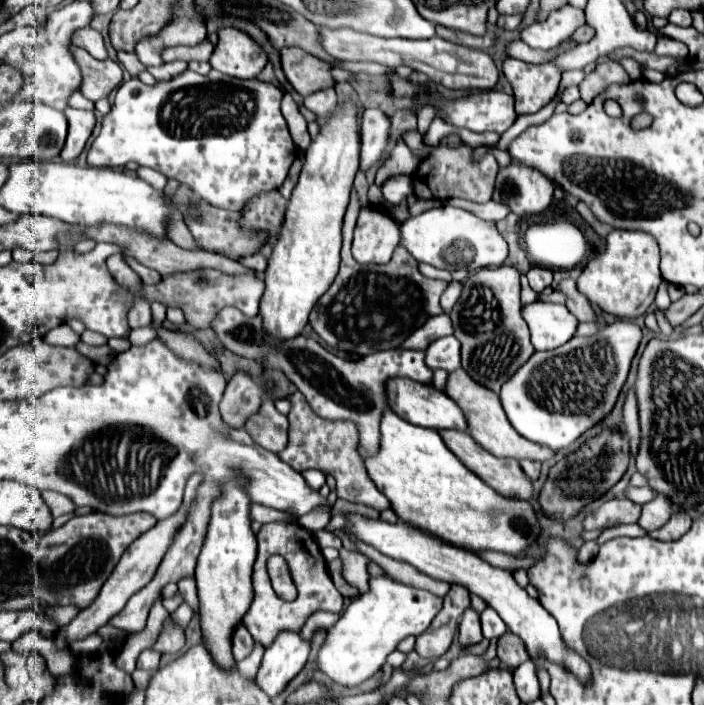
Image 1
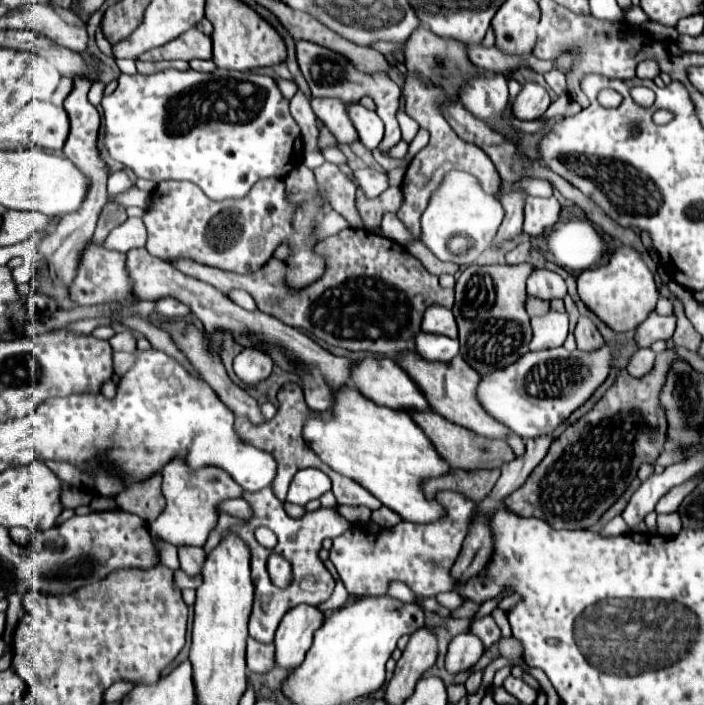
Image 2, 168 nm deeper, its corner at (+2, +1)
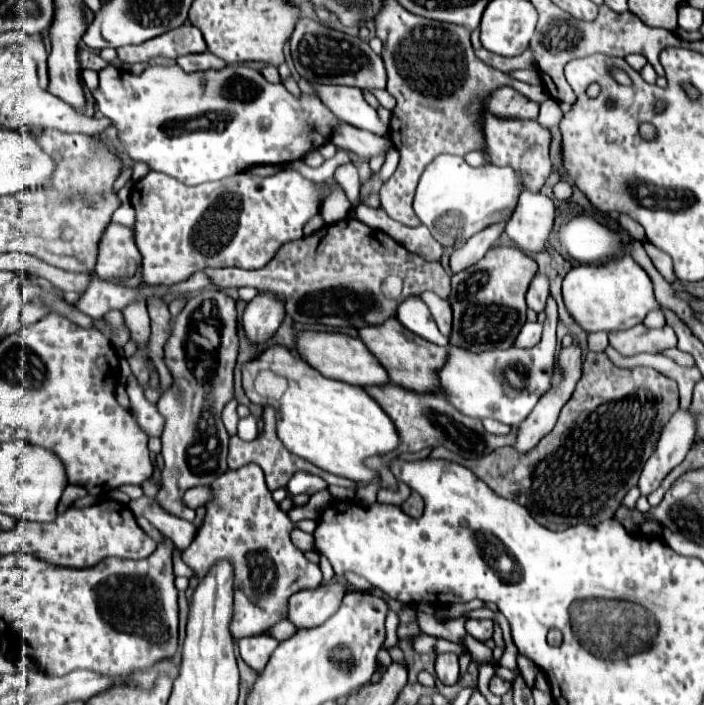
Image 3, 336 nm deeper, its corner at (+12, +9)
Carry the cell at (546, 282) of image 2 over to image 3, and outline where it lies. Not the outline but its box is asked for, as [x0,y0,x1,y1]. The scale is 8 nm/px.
[526,273,550,313]

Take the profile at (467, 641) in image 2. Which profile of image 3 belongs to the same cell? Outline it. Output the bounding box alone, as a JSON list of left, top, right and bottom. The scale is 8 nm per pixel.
[436,655,458,685]

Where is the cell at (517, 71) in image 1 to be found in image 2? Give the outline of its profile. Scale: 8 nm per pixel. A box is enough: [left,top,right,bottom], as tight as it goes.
[512,81,550,121]

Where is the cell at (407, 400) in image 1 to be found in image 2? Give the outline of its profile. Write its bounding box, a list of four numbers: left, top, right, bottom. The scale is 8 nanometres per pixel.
[352,357,430,411]

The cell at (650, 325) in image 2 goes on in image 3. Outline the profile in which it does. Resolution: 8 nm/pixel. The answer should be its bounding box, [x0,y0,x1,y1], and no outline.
[608,325,678,357]

